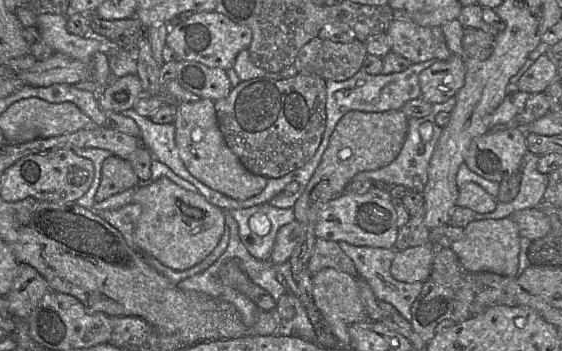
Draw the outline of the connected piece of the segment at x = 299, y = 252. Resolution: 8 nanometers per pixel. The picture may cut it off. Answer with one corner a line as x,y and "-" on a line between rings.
353,110
339,120
320,164
293,207
295,219
302,225
302,235
289,259
295,278
304,268
307,268
313,254
317,239
315,227
322,209
347,189
357,173
377,170
396,159
406,140
408,120
402,110
385,112

